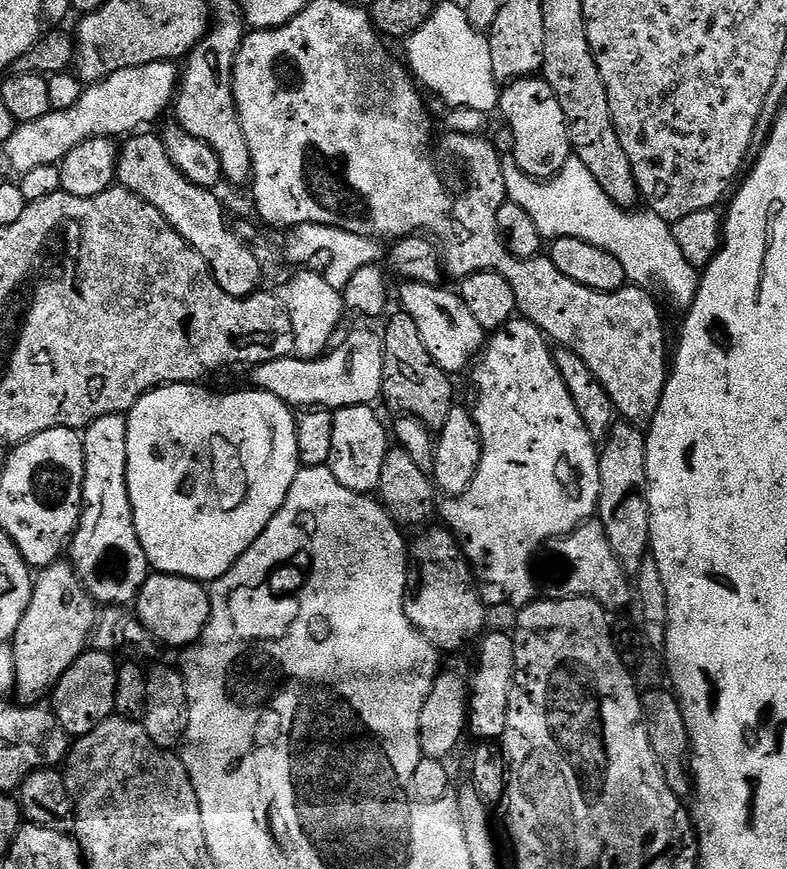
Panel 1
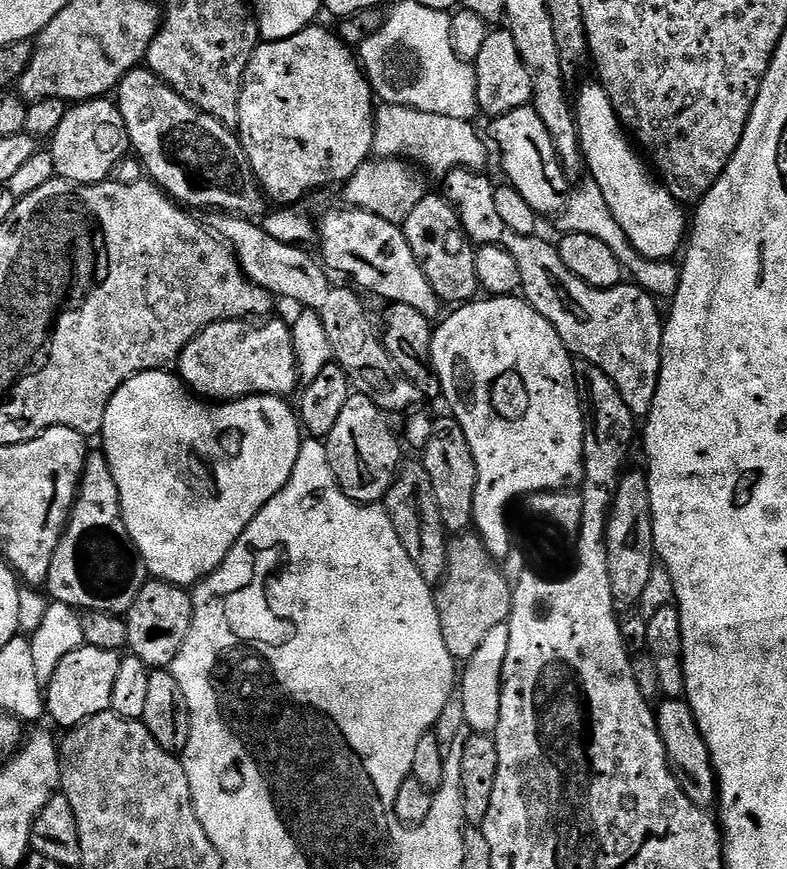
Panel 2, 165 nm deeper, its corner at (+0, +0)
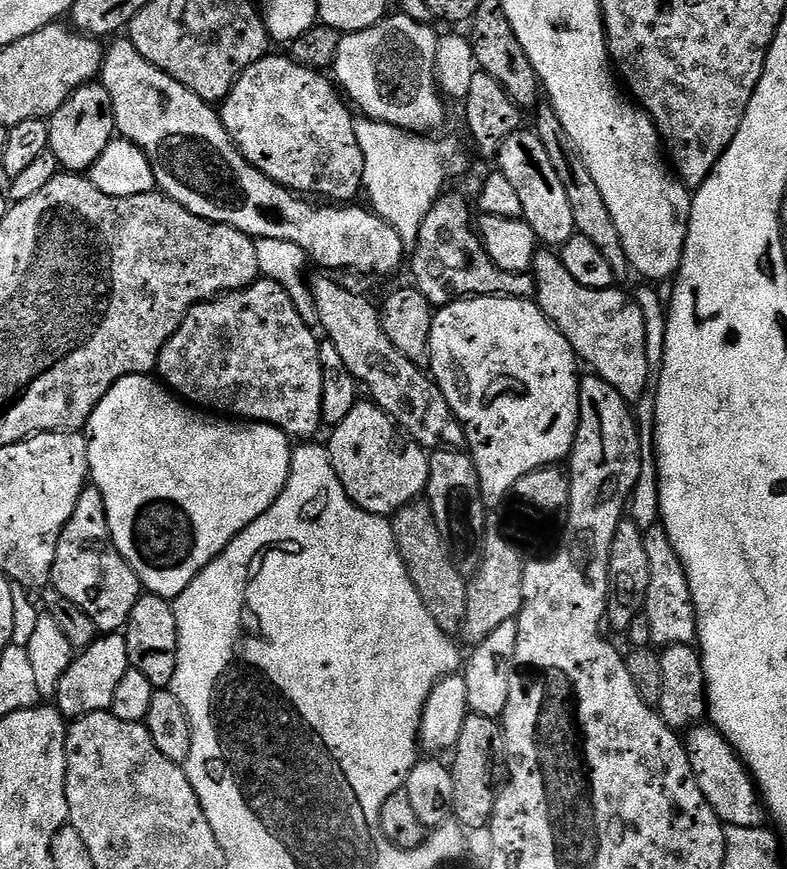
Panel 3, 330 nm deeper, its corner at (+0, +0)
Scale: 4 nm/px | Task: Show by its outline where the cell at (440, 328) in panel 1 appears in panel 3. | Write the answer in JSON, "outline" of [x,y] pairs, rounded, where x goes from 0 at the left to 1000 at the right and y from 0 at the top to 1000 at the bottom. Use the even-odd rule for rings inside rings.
{"outline":[[[147,44],[141,47],[142,52],[136,52],[132,62],[132,76],[127,81],[126,91],[130,93],[135,108],[140,108],[140,117],[145,117],[145,136],[147,137],[149,153],[156,160],[164,161],[170,168],[175,168],[184,177],[191,186],[191,191],[196,196],[196,205],[198,206],[198,216],[207,221],[210,226],[221,228],[221,232],[226,232],[226,237],[236,237],[236,242],[241,246],[252,246],[252,251],[262,251],[273,258],[286,258],[294,262],[301,262],[304,267],[332,276],[333,274],[353,274],[368,278],[374,283],[384,283],[384,288],[398,300],[402,299],[412,308],[449,308],[452,313],[479,313],[483,318],[493,318],[497,313],[503,312],[508,306],[508,298],[515,298],[516,283],[506,269],[498,264],[487,251],[478,247],[476,244],[463,239],[437,239],[442,237],[427,237],[432,239],[400,239],[396,235],[390,235],[390,229],[382,228],[380,224],[372,223],[367,217],[360,216],[356,212],[348,211],[343,205],[338,205],[338,200],[333,200],[329,196],[314,184],[302,171],[299,163],[292,159],[292,154],[285,148],[285,140],[281,130],[276,128],[271,121],[264,120],[257,113],[252,113],[252,108],[247,108],[241,104],[236,104],[236,99],[231,99],[231,94],[226,94],[221,90],[216,90],[216,85],[211,85],[206,81],[201,81],[201,76],[196,76],[191,71],[186,71],[186,67],[180,67],[180,62],[175,62],[175,58],[161,44]]]}

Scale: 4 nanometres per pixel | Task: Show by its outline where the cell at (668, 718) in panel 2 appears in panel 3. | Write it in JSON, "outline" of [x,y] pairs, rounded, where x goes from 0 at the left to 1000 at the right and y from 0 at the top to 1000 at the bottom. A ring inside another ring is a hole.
{"outline":[[[891,831],[875,839],[868,848],[869,862],[877,872],[877,886],[882,891],[882,900],[887,900],[887,909],[892,909],[892,918],[902,923],[902,932],[921,951],[948,951],[964,953],[972,947],[973,931],[956,896],[956,890],[945,880],[934,861],[928,858],[925,850],[903,832]]]}

